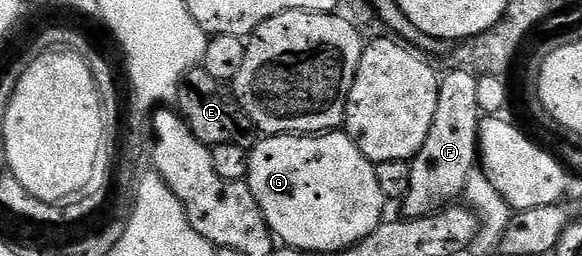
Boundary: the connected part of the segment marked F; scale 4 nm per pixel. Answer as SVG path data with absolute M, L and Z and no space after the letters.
M448 69L439 80L437 112L429 124L429 136L415 157L410 159L409 192L401 203L402 217L426 218L452 205L462 195L479 161L479 123L481 111L477 104L477 77L469 72Z

